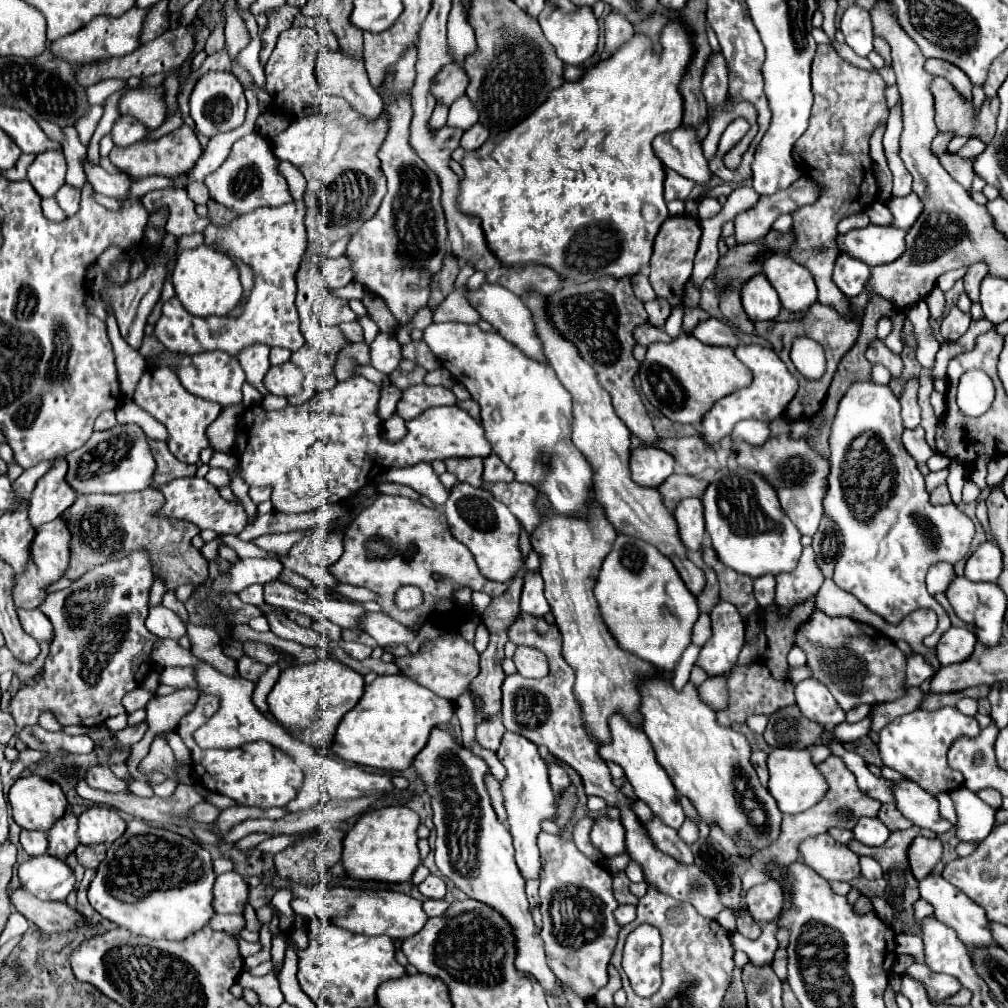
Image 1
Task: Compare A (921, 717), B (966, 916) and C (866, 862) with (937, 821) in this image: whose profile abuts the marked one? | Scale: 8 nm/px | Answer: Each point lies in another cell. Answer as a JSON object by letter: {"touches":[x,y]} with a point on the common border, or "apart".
{"A":{"touches":[920,786]},"B":"apart","C":"apart"}

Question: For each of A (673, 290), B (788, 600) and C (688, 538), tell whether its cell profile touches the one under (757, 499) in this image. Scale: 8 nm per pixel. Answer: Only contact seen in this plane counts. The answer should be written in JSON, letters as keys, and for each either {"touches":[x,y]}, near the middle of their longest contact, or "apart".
{"A":"apart","B":{"touches":[791,570]},"C":{"touches":[703,515]}}

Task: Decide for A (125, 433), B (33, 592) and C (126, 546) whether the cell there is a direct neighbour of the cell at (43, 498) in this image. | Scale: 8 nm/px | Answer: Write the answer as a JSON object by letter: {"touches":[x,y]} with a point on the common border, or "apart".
{"A":{"touches":[65,478]},"B":{"touches":[48,521]},"C":{"touches":[69,506]}}

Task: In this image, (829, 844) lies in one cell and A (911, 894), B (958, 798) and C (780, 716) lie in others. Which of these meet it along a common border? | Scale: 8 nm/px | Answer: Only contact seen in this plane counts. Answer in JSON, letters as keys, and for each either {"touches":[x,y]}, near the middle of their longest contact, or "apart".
{"A":{"touches":[853,850]},"B":"apart","C":"apart"}

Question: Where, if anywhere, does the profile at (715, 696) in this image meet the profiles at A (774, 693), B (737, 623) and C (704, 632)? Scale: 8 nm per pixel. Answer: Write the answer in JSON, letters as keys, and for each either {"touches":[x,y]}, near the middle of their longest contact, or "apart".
{"A":{"touches":[728,695]},"B":{"touches":[718,675]},"C":"apart"}

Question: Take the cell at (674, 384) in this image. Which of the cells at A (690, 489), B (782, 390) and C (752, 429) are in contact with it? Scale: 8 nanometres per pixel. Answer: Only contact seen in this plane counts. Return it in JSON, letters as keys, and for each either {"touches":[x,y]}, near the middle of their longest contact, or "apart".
{"A":"apart","B":{"touches":[738,389]},"C":"apart"}

